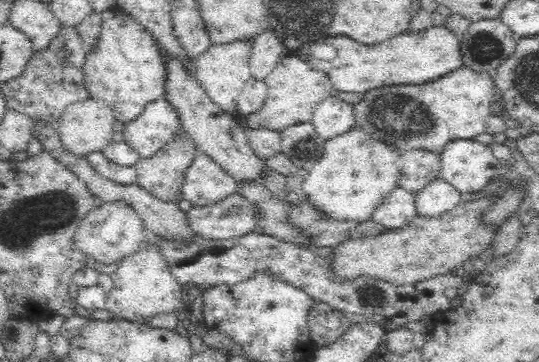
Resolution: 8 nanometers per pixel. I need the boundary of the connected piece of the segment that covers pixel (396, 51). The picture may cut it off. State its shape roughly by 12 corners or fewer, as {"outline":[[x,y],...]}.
{"outline":[[432,24],[360,46],[328,40],[338,90],[420,86],[463,66],[460,35]]}

